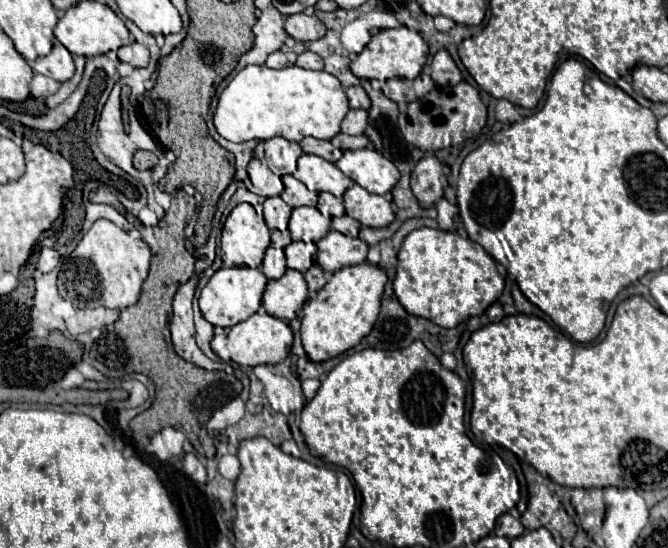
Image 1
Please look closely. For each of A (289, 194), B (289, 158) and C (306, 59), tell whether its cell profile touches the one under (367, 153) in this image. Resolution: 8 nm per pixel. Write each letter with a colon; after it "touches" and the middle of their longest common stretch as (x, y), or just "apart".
A: apart
B: apart
C: apart

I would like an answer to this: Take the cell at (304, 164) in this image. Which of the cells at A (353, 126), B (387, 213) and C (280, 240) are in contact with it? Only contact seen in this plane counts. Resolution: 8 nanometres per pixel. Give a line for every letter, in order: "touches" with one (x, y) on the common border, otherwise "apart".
A: apart
B: touches (347, 189)
C: apart

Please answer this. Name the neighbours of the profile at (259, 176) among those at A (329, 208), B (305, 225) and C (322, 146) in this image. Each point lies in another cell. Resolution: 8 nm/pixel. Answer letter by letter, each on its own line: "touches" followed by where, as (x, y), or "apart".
A: apart
B: apart
C: apart

